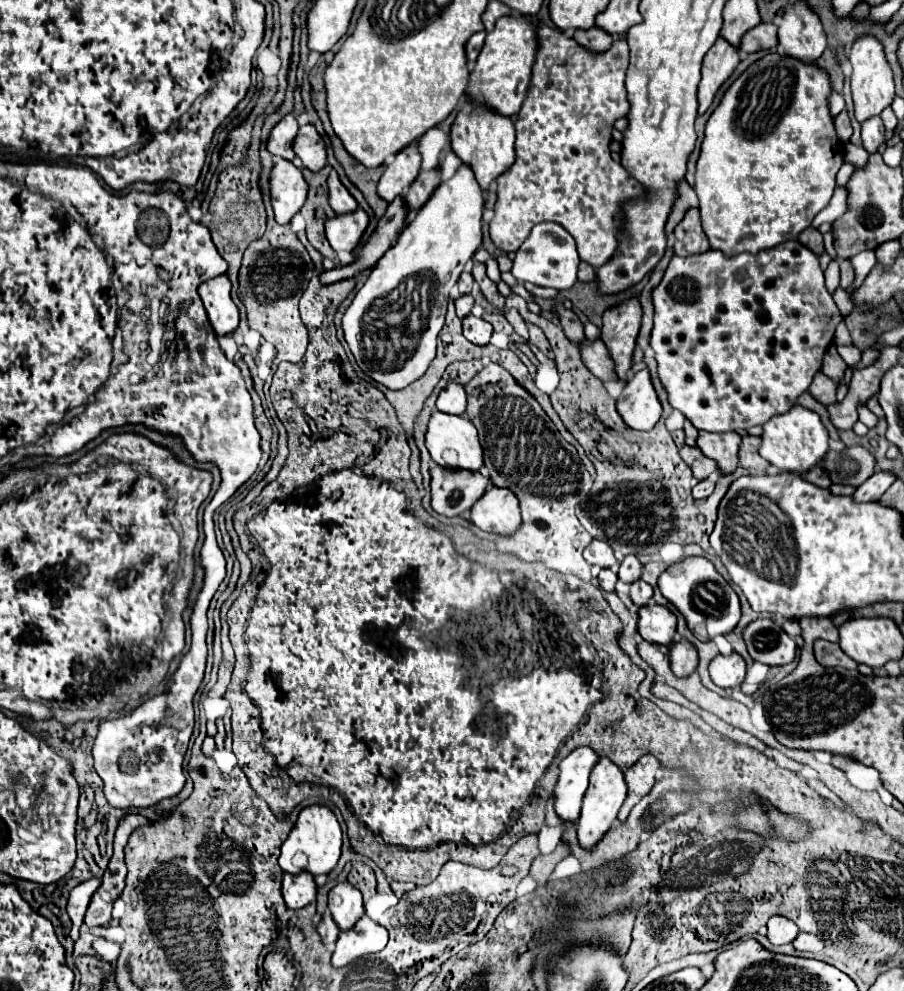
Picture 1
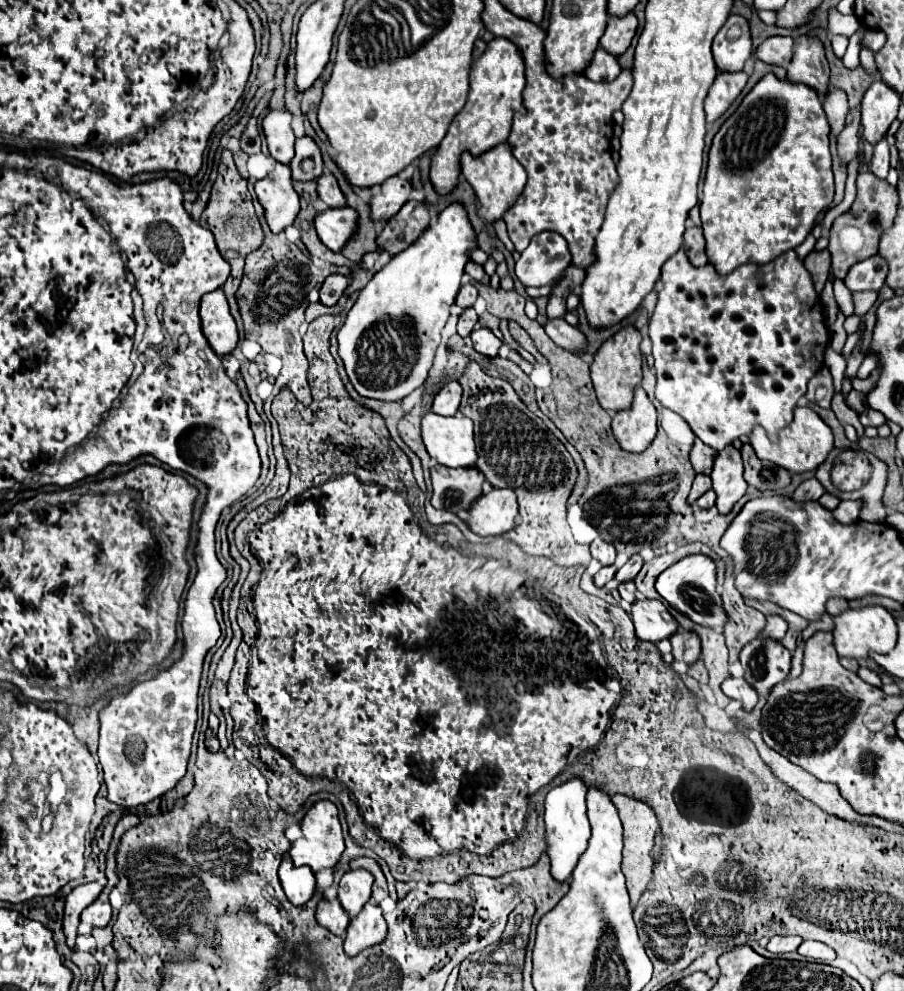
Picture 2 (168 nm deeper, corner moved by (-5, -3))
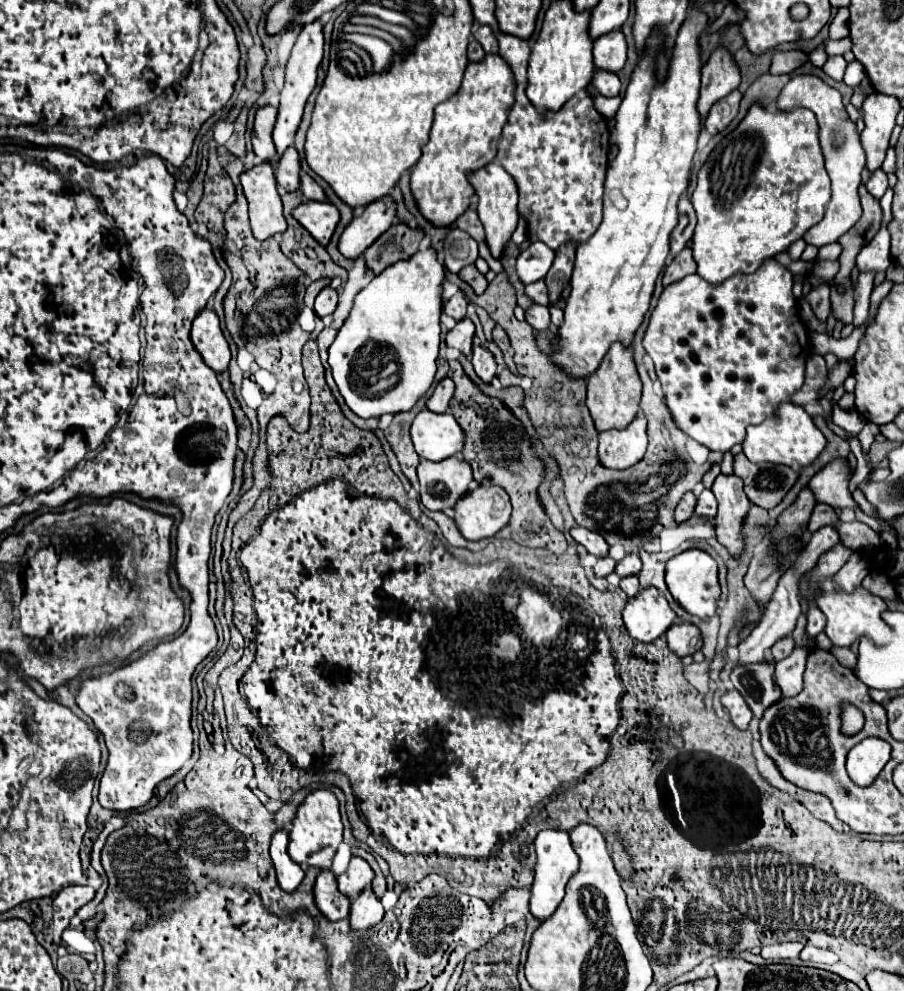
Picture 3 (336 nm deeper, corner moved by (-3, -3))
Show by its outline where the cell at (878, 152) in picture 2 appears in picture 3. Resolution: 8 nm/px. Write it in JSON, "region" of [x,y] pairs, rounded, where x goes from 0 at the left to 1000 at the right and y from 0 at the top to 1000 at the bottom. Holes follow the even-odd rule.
{"region":[[[968,172],[966,176],[963,176],[963,182],[957,186],[957,190],[959,190],[959,194],[966,198],[966,200],[975,200],[977,196],[979,196],[979,192],[981,192],[981,176],[977,174],[977,172]]]}

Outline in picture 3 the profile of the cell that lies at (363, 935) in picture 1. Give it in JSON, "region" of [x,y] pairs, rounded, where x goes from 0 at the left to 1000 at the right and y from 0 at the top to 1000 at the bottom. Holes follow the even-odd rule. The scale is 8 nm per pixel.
{"region":[[[406,894],[395,906],[393,910],[388,910],[388,936],[399,938],[399,936],[410,936],[415,932],[419,932],[424,928],[424,912],[421,908],[415,904],[415,900],[410,898],[410,894]]]}

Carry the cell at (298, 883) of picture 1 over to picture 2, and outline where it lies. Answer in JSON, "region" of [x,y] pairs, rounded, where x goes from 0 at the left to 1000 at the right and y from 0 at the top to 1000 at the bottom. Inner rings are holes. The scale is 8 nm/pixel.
{"region":[[[313,864],[311,876],[309,876],[311,894],[324,914],[335,914],[348,900],[348,884],[342,874],[324,874],[320,864]]]}

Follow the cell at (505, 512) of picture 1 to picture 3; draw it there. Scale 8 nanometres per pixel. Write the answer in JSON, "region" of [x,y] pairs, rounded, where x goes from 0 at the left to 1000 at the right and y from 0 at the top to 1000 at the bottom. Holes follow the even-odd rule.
{"region":[[[528,490],[501,511],[503,529],[514,545],[548,541],[565,521],[565,507],[552,490]]]}

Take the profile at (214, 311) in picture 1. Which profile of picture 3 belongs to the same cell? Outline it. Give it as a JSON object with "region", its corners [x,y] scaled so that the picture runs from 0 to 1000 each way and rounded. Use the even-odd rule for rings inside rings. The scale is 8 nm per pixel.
{"region":[[[225,313],[216,323],[211,331],[211,345],[216,347],[216,353],[222,357],[225,365],[240,377],[249,375],[253,371],[253,347],[247,341],[242,321],[236,313]]]}

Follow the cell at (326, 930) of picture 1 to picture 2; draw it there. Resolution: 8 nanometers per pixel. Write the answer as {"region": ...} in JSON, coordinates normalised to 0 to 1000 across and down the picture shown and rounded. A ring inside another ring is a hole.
{"region":[[[373,908],[366,910],[353,910],[351,914],[351,922],[348,922],[351,930],[362,936],[364,940],[373,942],[373,945],[382,945],[382,938],[386,934],[386,926],[384,922],[377,918],[377,912]]]}

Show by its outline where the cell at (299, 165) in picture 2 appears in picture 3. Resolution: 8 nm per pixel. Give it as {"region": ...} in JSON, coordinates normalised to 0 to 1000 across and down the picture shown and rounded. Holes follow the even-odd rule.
{"region":[[[317,149],[309,161],[309,168],[304,170],[304,182],[317,194],[326,194],[331,192],[331,176],[333,176],[331,155],[326,149]]]}

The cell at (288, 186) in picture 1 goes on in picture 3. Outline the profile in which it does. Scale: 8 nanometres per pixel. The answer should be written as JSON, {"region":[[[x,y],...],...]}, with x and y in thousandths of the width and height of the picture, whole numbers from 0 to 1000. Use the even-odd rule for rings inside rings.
{"region":[[[291,163],[267,176],[269,196],[275,204],[275,226],[284,242],[295,242],[302,236],[315,234],[317,224],[313,220],[311,200],[306,196],[306,184],[300,165]]]}

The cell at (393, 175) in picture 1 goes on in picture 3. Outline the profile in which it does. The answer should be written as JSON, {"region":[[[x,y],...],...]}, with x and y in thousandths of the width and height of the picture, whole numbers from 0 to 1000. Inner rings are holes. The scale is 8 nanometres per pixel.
{"region":[[[424,202],[413,204],[410,208],[404,208],[399,218],[390,220],[388,226],[382,230],[382,234],[375,240],[375,254],[393,262],[399,258],[424,234],[430,232],[430,228],[437,224],[437,206],[430,210],[424,206]]]}

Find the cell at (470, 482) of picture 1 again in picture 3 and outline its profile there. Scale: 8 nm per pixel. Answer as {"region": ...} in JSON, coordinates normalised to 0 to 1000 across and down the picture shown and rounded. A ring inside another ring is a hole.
{"region":[[[499,460],[488,466],[463,464],[461,482],[466,509],[472,515],[501,513],[523,486],[521,472],[508,460]]]}

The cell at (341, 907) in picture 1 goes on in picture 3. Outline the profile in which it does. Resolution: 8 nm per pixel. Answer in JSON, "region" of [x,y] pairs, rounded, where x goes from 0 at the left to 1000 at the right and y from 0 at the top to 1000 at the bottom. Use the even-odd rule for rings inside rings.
{"region":[[[388,866],[384,878],[373,886],[375,888],[375,898],[379,902],[384,902],[388,908],[397,904],[397,900],[410,892],[413,888],[413,878],[410,874],[402,868],[402,866]]]}

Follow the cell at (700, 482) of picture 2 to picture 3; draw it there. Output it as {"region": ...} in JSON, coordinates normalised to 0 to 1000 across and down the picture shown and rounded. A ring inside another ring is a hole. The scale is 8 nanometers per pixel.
{"region":[[[758,498],[756,503],[753,503],[753,507],[749,509],[749,513],[747,513],[747,519],[744,519],[744,523],[747,523],[747,527],[758,527],[758,525],[762,525],[764,521],[767,521],[767,513],[769,513],[769,507],[771,507],[771,503],[767,501],[767,498]]]}

